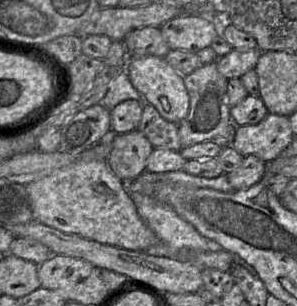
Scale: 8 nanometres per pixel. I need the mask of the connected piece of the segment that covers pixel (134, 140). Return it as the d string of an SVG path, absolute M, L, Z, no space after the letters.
M133 130L112 136L112 150L108 157L110 170L124 183L129 183L146 171L146 164L154 147L140 131Z

